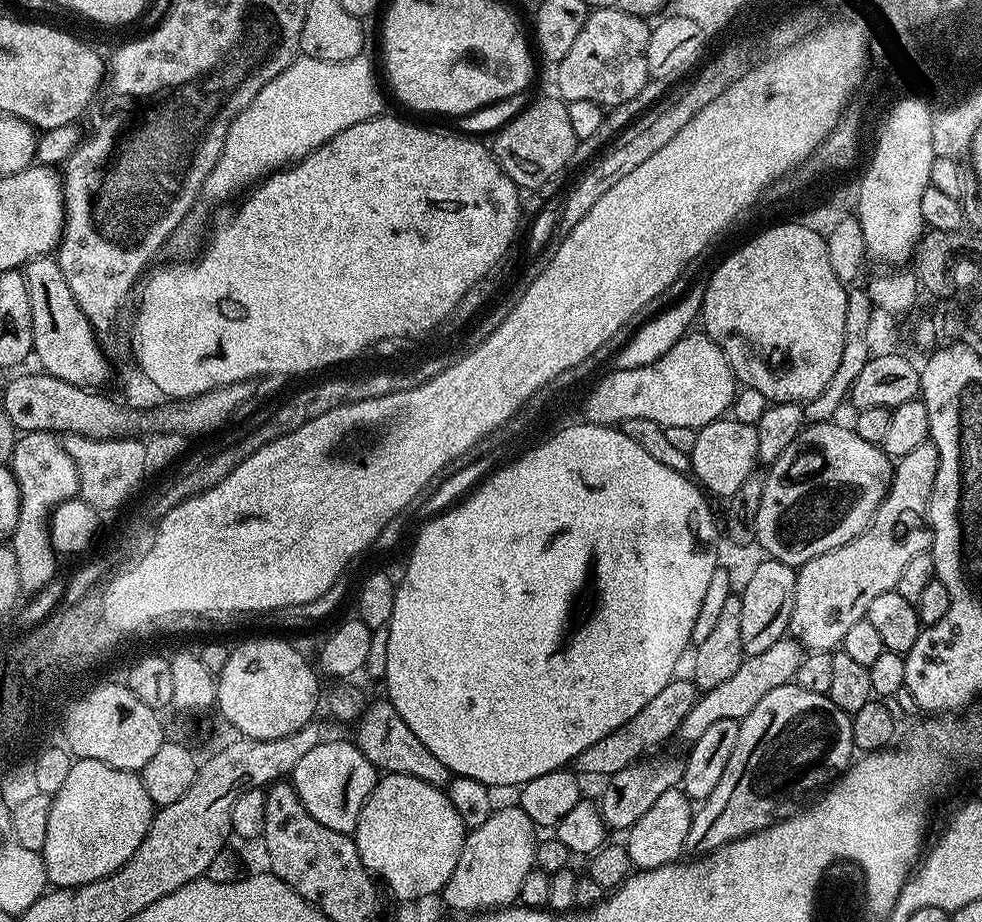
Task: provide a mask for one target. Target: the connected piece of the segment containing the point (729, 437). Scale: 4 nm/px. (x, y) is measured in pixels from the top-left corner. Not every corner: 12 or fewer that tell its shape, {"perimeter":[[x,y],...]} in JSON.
{"perimeter":[[721,418],[694,438],[691,475],[732,496],[757,471],[755,423]]}

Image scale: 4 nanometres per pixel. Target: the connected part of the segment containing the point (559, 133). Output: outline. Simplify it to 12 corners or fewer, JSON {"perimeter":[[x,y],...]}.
{"perimeter":[[533,99],[490,144],[521,190],[573,163],[568,105]]}

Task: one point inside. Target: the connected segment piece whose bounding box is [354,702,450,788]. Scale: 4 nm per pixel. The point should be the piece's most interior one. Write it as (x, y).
(389, 744)

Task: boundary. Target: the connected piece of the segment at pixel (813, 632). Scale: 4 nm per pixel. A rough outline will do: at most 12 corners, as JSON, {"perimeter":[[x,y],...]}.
{"perimeter":[[931,439],[899,457],[862,534],[799,565],[788,632],[843,645],[931,549]]}

